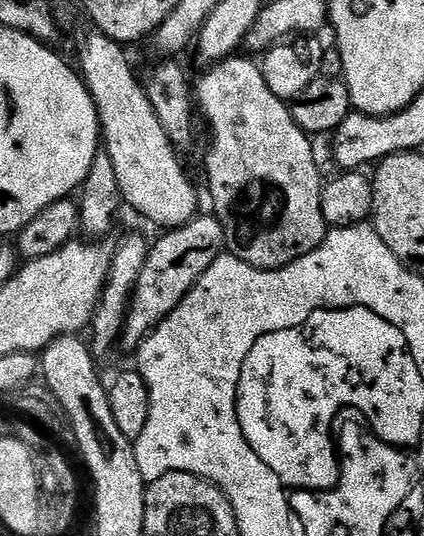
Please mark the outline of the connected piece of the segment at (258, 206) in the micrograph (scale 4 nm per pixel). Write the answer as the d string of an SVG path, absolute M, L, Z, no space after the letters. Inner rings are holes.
M234 54L228 60L222 60L214 64L201 77L195 80L195 104L205 115L209 128L213 131L213 149L209 152L209 196L213 199L212 211L217 221L223 226L225 235L225 246L228 255L239 258L256 268L262 268L268 272L275 272L278 268L285 268L291 262L311 254L325 241L327 225L323 218L323 206L321 205L321 189L323 187L323 175L317 169L317 156L313 153L313 144L310 133L304 132L295 122L295 118L289 112L289 104L284 99L277 97L271 92L271 87L264 81L262 65L256 59L244 60L241 54Z

